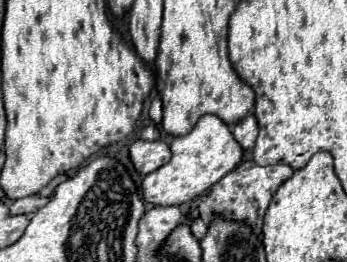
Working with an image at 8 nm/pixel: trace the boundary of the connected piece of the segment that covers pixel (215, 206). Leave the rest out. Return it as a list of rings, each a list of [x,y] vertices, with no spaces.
[[[252,160],[242,162],[238,168],[228,172],[220,182],[216,182],[210,190],[210,194],[200,202],[200,216],[208,224],[208,218],[212,218],[212,210],[220,210],[220,214],[228,214],[228,218],[244,220],[248,222],[256,232],[262,230],[262,220],[266,214],[266,208],[278,190],[278,186],[288,180],[294,174],[294,170],[288,164],[276,164],[276,166],[260,166]]]

